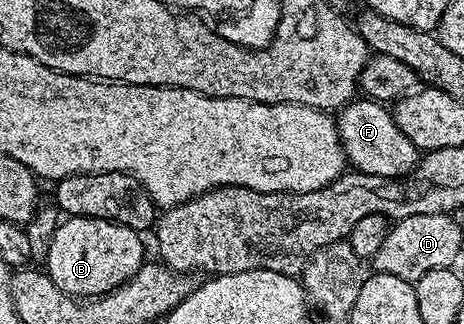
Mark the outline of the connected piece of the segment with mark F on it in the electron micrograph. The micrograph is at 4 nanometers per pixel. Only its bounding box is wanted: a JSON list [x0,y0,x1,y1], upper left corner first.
[336,98,422,179]

